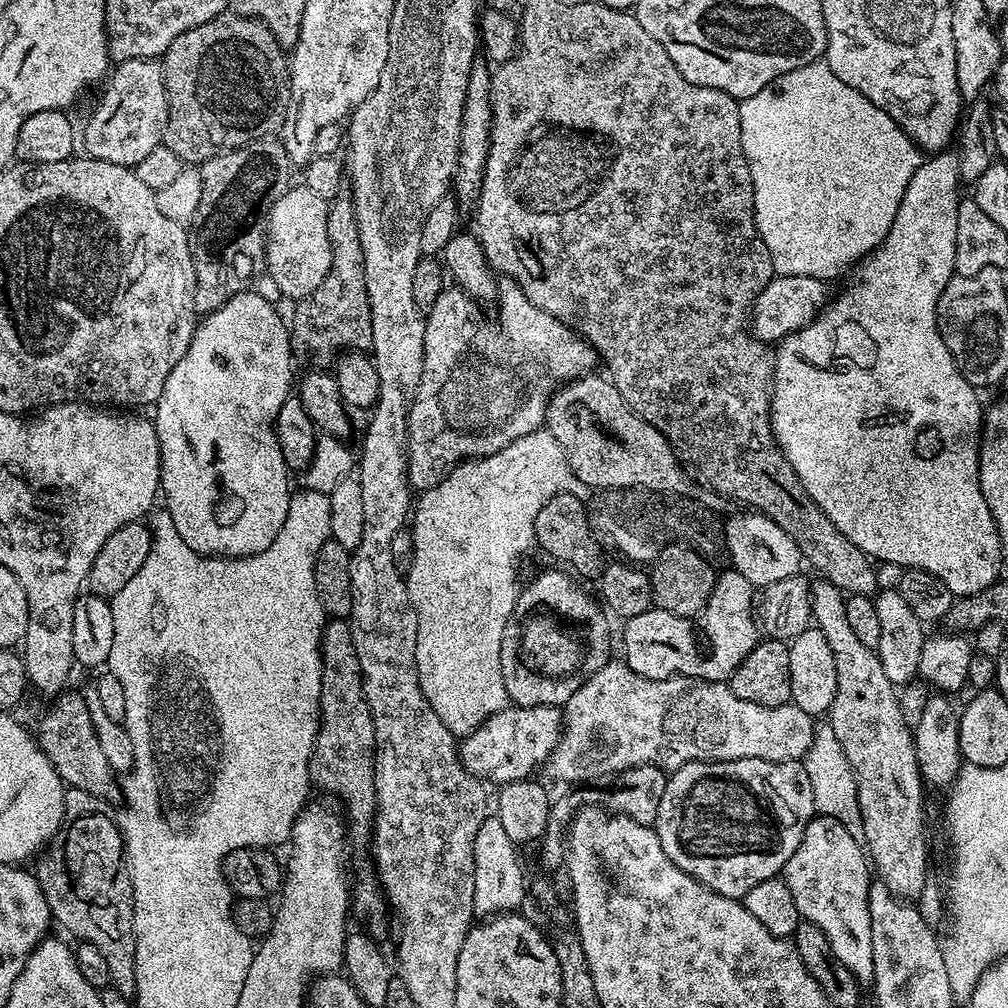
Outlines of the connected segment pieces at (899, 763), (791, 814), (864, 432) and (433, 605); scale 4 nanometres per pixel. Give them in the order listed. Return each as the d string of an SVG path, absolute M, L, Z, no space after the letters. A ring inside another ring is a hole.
M826 579L812 585L812 618L834 650L838 694L830 713L834 738L842 746L856 776L858 806L864 827L863 847L881 883L895 896L912 902L928 884L928 832L924 829L924 791L910 720L900 709L897 685L886 678L875 648L865 646L846 619L845 593Z
M762 758L707 760L683 764L669 775L666 794L658 802L655 822L658 842L666 850L666 858L705 888L731 900L740 900L766 878L780 876L786 862L802 842L806 826L817 815L814 790L799 760L770 762Z
M940 152L927 157L918 166L918 170L910 178L910 186L906 186L906 194L898 206L898 214L894 218L894 226L890 226L890 234L875 250L855 265L856 277L852 285L841 294L824 305L823 312L811 320L807 326L797 332L791 332L786 339L779 341L774 348L774 374L772 375L772 433L776 435L778 446L785 458L794 466L806 494L818 502L818 506L873 561L885 560L888 564L897 564L900 570L925 568L934 574L959 598L978 594L978 590L986 590L995 580L1001 579L1002 560L988 560L988 552L1000 552L1000 535L996 529L994 518L990 514L990 506L986 506L986 498L980 489L980 438L982 435L982 404L977 389L973 388L966 378L961 376L946 342L942 342L942 334L936 325L936 307L942 290L946 290L946 282L954 274L954 234L958 234L958 206L962 199L960 186L962 179L959 162L955 157L948 158L947 153Z
M533 434L523 436L510 446L506 446L500 452L495 452L489 456L481 456L463 461L451 469L430 490L422 494L424 504L424 540L422 536L422 546L417 547L414 554L414 562L410 570L406 573L408 581L408 593L410 602L418 614L418 638L416 639L416 669L418 670L418 682L426 702L430 702L430 710L442 718L442 726L450 730L452 735L457 738L469 736L486 718L498 714L504 708L509 707L510 701L506 694L506 686L502 682L502 634L506 630L506 622L516 605L517 595L522 587L521 581L516 581L516 571L520 568L520 556L527 554L536 544L536 535L534 534L534 518L538 518L538 510L550 502L560 492L567 492L577 487L578 481L575 476L569 474L567 468L561 464L560 449L553 444L545 434Z

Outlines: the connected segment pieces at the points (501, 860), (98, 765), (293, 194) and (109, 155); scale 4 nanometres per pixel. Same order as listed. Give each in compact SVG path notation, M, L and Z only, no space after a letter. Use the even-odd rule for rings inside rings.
M495 814L489 815L488 819L478 826L478 834L474 834L474 906L481 917L487 918L497 914L512 914L516 908L526 900L526 880L524 884L524 870L520 866L518 845L506 835L506 829Z
M65 690L59 693L49 704L52 705L49 706L48 713L41 718L40 725L34 728L34 737L40 749L46 754L46 758L50 758L54 770L58 770L61 780L64 781L68 788L86 790L98 797L99 800L115 801L115 796L116 799L118 796L118 776L117 773L112 771L110 762L106 760L106 754L102 750L102 745L98 742L98 734L94 730L90 710L86 710L83 695L79 691Z
M305 186L289 187L268 212L268 238L264 241L266 272L278 282L281 297L299 302L309 296L330 270L332 251L328 237L329 201Z
M159 59L121 60L111 69L103 88L104 93L84 132L82 128L82 148L88 151L85 153L91 159L135 169L136 164L142 162L142 158L146 158L146 154L150 154L150 150L157 148L164 139L168 121L164 65Z

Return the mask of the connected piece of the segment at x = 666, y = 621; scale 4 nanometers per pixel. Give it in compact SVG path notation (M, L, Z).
M740 572L729 576L717 575L716 585L708 599L708 612L703 612L697 620L687 616L679 616L678 614L666 614L665 612L647 612L646 614L638 614L636 617L628 618L624 624L624 653L622 653L624 663L630 666L630 670L634 670L634 674L642 674L642 678L650 678L651 680L665 680L671 676L693 676L694 678L702 678L703 680L731 681L736 667L744 661L746 654L750 654L750 650L754 650L754 646L762 636L761 629L758 627L758 612L754 607L754 598L752 602L752 592L754 592L754 585L746 578L742 578Z

